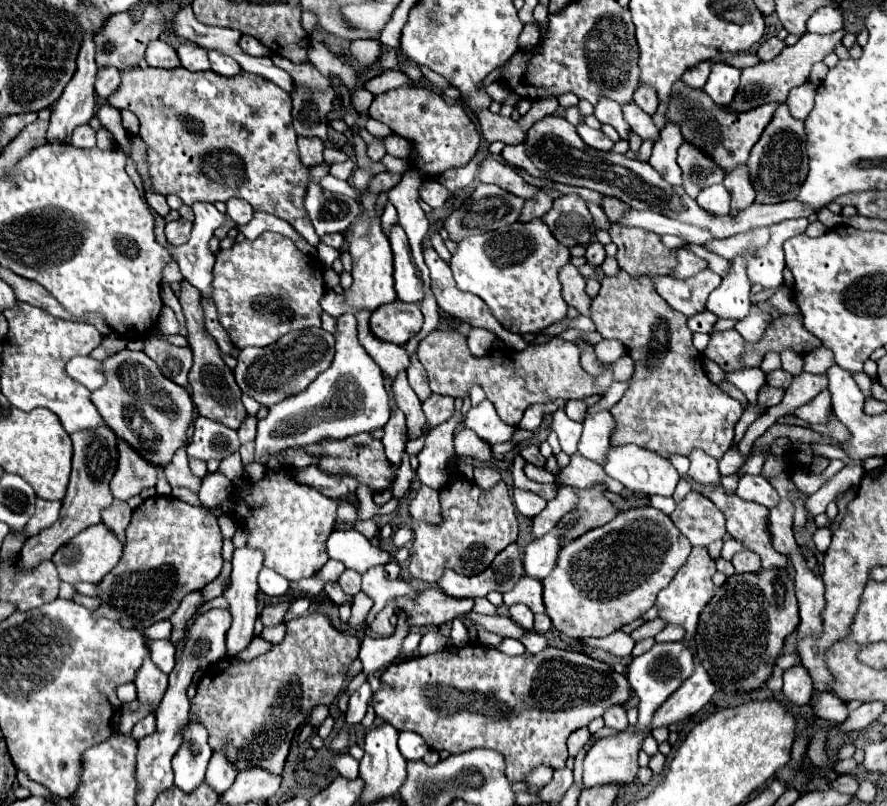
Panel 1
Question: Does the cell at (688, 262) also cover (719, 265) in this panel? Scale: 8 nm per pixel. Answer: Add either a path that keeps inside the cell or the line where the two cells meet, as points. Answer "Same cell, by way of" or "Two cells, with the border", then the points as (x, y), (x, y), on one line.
Two cells, with the border (691, 248), (691, 250), (695, 254), (698, 254), (700, 257), (703, 257), (704, 259), (707, 259), (708, 268)

